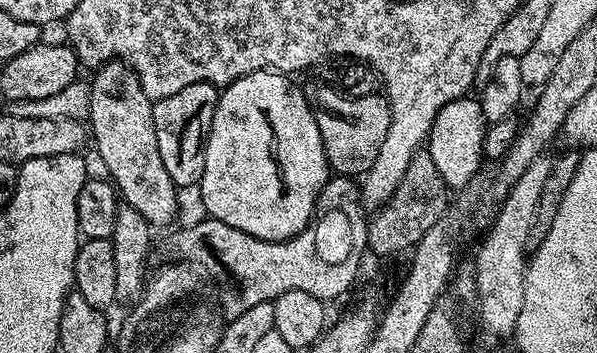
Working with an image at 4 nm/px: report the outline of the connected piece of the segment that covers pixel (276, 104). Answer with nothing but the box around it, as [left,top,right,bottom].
[198,69,329,241]

